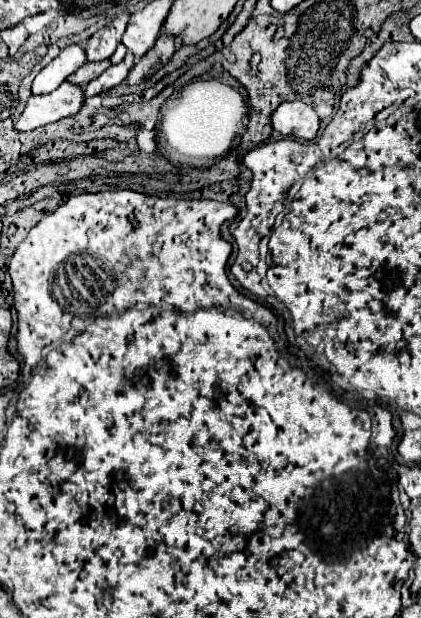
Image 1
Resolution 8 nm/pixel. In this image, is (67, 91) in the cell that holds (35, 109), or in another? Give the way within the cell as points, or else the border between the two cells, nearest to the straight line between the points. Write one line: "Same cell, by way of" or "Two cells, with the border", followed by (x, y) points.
Same cell, by way of (52, 104)

